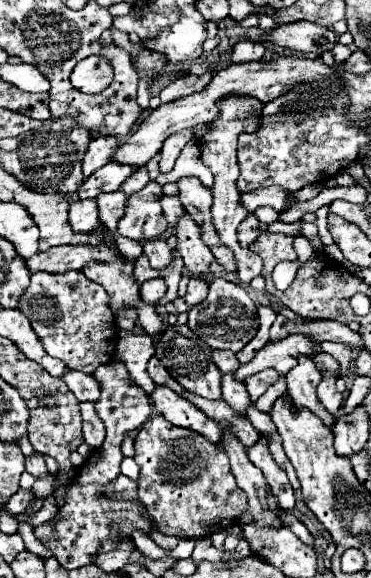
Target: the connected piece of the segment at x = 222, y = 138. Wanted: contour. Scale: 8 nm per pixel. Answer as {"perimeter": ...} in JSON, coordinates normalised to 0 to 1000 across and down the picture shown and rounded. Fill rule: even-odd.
{"perimeter":[[[601,166],[590,176],[590,201],[553,215],[563,221],[563,228],[536,239],[536,256],[542,256],[542,277],[563,287],[563,294],[580,304],[580,322],[574,322],[574,388],[601,415],[606,426],[617,426],[633,436],[639,446],[639,478],[650,481],[650,488],[671,491],[687,478],[704,474],[709,453],[704,446],[677,436],[671,429],[650,429],[650,422],[639,419],[639,391],[644,384],[671,370],[671,363],[650,353],[650,332],[639,329],[639,308],[644,308],[644,284],[639,284],[639,239],[650,228],[687,228],[698,221],[698,201],[709,190],[709,176],[698,176],[693,170],[671,170],[671,166]]]}

